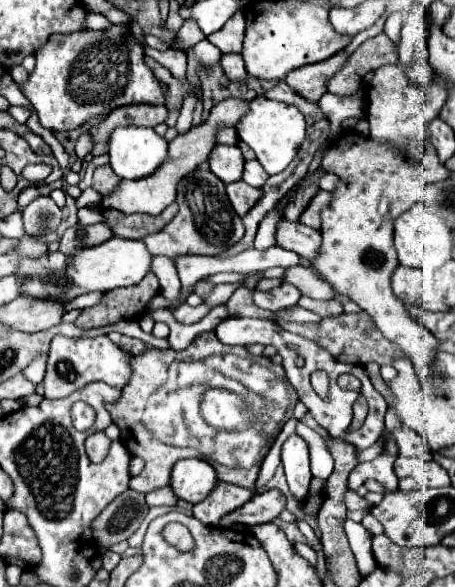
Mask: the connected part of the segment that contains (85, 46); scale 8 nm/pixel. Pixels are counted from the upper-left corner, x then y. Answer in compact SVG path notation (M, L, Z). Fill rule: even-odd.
M115 24L107 30L79 30L71 34L53 34L35 54L35 70L19 90L31 100L39 122L49 130L73 130L95 116L105 116L123 104L163 104L163 90L153 72L143 62L143 44L131 34L129 24Z

